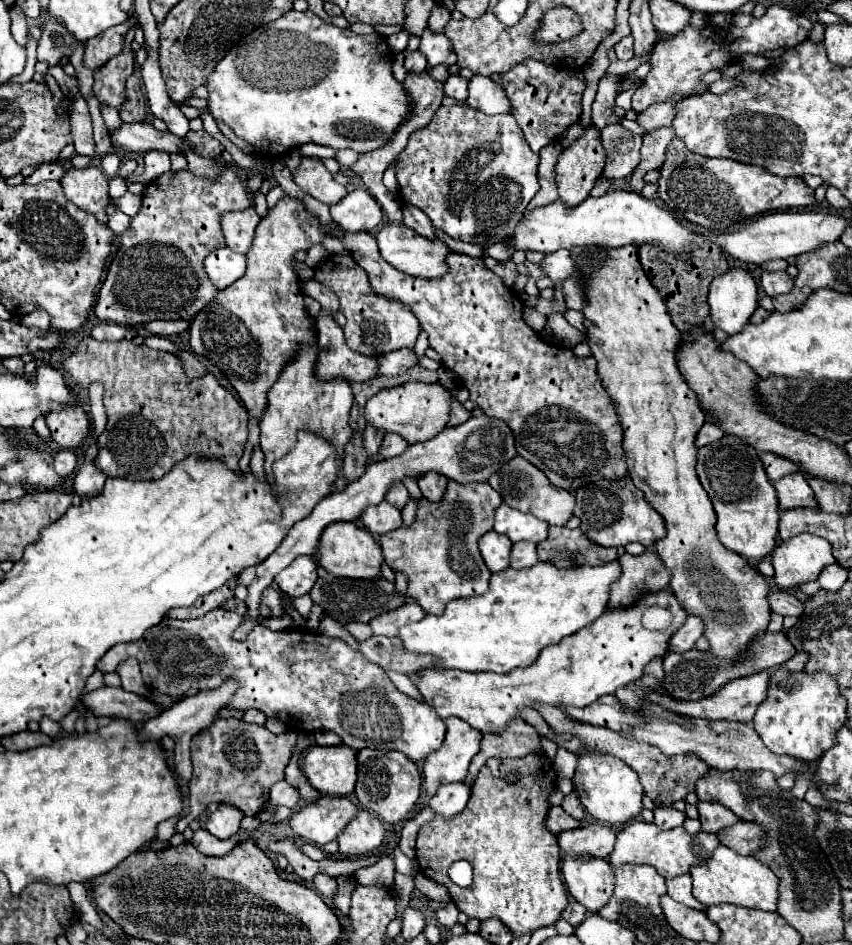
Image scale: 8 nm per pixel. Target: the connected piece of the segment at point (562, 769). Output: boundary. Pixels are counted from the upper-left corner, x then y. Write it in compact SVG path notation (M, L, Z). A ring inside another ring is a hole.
M559 747L557 755L554 760L554 769L558 778L572 779L575 773L577 764L577 756L566 750L565 748Z

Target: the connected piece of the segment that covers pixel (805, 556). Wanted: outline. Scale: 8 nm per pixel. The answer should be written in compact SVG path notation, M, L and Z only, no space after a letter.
M798 534L774 548L774 582L782 590L798 588L804 582L816 580L818 574L834 562L828 540L814 534Z

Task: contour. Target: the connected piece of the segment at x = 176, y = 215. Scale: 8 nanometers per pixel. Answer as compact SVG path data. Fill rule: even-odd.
M228 168L222 170L216 182L198 178L186 170L164 172L164 176L152 180L144 190L140 212L132 218L130 228L120 236L120 250L116 252L108 276L98 292L98 302L94 306L96 318L122 326L138 326L152 320L192 320L218 292L208 280L202 262L212 250L226 246L220 230L220 214L246 210L250 204L246 188Z

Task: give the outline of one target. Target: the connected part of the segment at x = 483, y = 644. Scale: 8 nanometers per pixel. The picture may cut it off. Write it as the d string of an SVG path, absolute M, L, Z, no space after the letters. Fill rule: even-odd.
M618 560L602 564L602 566L588 566L588 568L556 568L554 564L538 562L532 568L506 568L506 572L492 574L490 590L482 596L472 598L458 598L446 606L442 616L426 614L420 622L408 624L400 628L400 640L410 652L416 654L434 654L438 656L440 668L464 668L470 672L498 672L506 674L514 668L532 666L536 656L542 648L550 644L558 644L562 638L578 632L586 624L592 624L608 604L610 586L620 578L620 564Z

